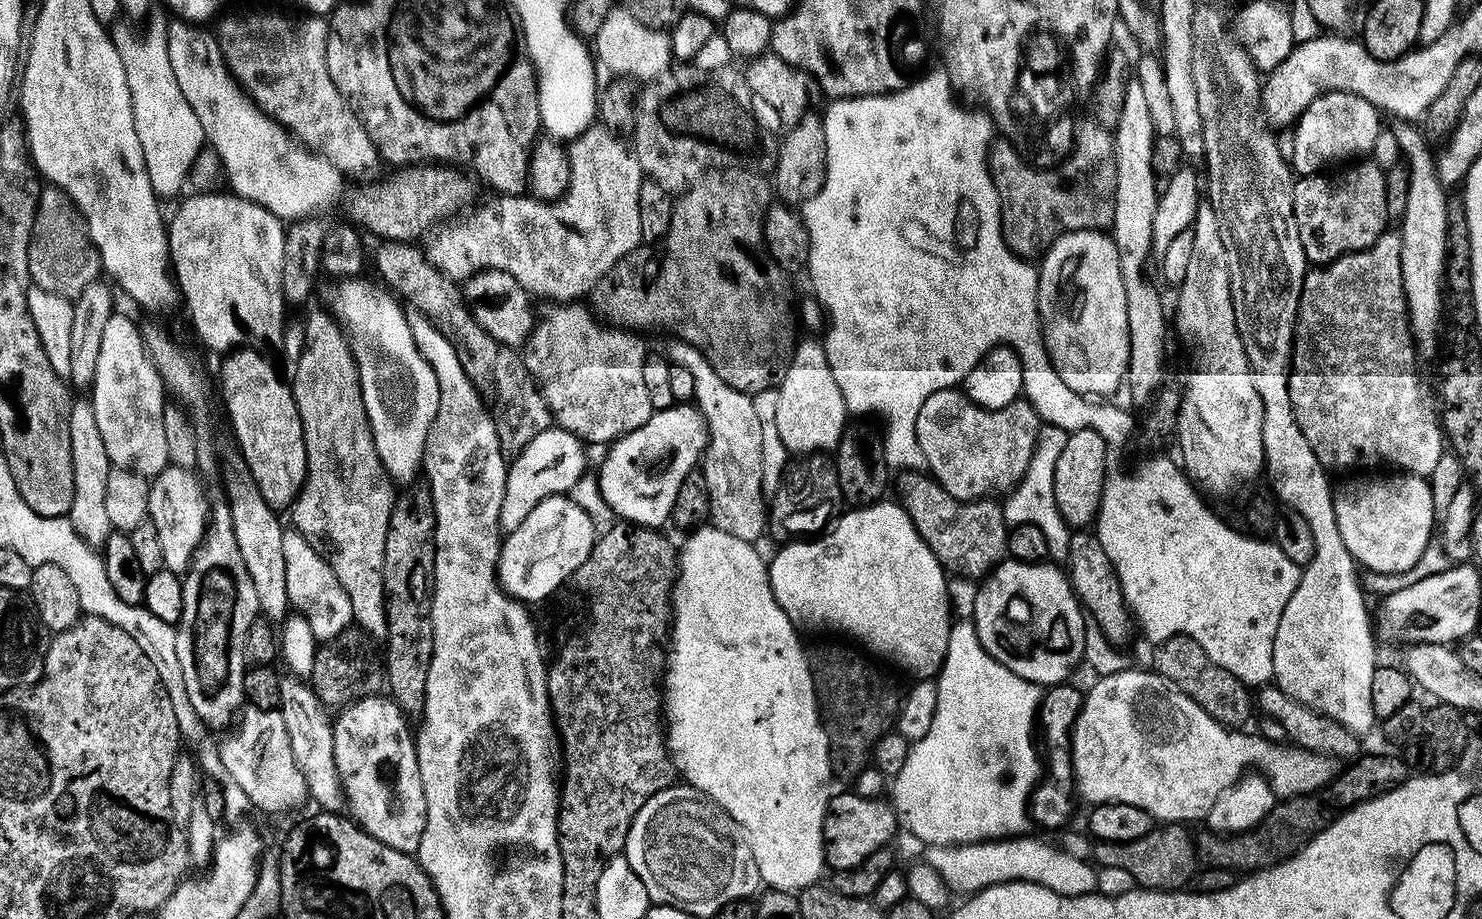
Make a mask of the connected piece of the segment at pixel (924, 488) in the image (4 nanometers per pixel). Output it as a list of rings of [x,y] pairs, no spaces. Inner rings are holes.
[[[908,470],[903,473],[900,481],[895,481],[894,488],[900,491],[899,503],[908,512],[911,527],[918,530],[918,534],[926,542],[926,546],[938,558],[945,573],[965,576],[968,580],[979,581],[987,577],[988,573],[1008,556],[1008,529],[1010,525],[1004,521],[1004,510],[992,498],[962,501],[951,497],[931,475],[920,470]]]

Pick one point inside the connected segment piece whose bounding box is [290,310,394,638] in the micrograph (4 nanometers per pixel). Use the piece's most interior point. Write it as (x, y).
(343, 510)

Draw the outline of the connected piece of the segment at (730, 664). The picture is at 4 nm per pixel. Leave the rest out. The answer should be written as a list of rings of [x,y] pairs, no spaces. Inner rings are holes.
[[[701,526],[691,533],[684,548],[678,552],[678,571],[676,585],[672,590],[672,623],[670,625],[670,643],[666,648],[666,663],[662,669],[662,719],[666,725],[666,743],[668,753],[672,755],[672,763],[676,771],[693,788],[706,794],[734,822],[738,822],[748,837],[748,845],[752,847],[754,862],[758,862],[760,879],[769,889],[777,888],[783,892],[799,893],[811,888],[823,872],[824,862],[824,815],[828,809],[830,791],[828,787],[834,781],[832,763],[828,753],[828,735],[824,729],[824,721],[820,719],[820,702],[816,699],[816,684],[812,680],[812,666],[809,653],[804,653],[800,645],[797,625],[778,606],[768,581],[768,564],[756,553],[755,543],[734,538],[734,534],[726,534],[726,530],[715,526]]]

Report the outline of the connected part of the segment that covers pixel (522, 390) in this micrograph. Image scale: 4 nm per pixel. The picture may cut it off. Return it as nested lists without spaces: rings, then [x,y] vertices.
[[[385,240],[377,245],[376,272],[385,280],[383,283],[409,309],[421,312],[448,339],[450,346],[454,346],[458,362],[462,362],[462,370],[466,370],[466,378],[476,388],[494,422],[505,458],[522,454],[542,430],[554,424],[552,411],[546,406],[536,379],[526,370],[523,355],[515,347],[500,344],[478,325],[462,295],[461,285],[437,272],[427,255],[416,249],[415,243]]]

